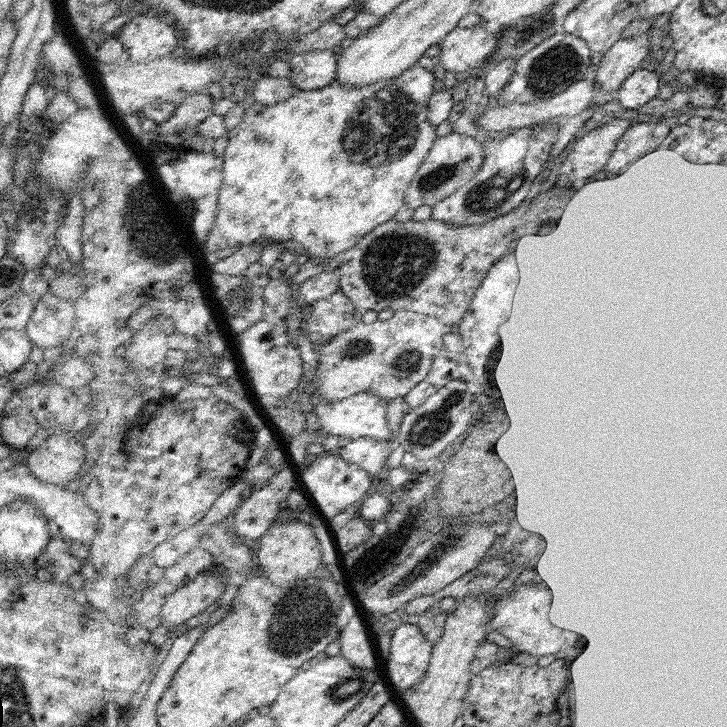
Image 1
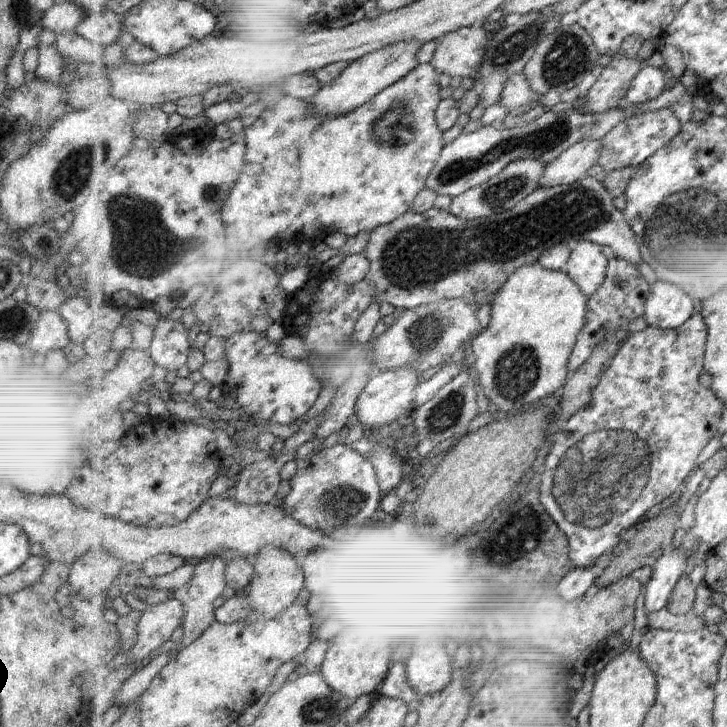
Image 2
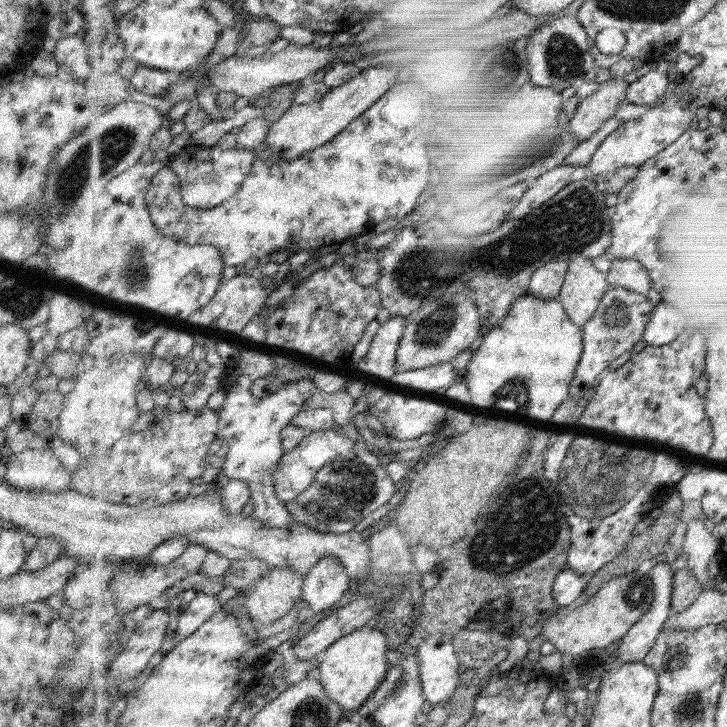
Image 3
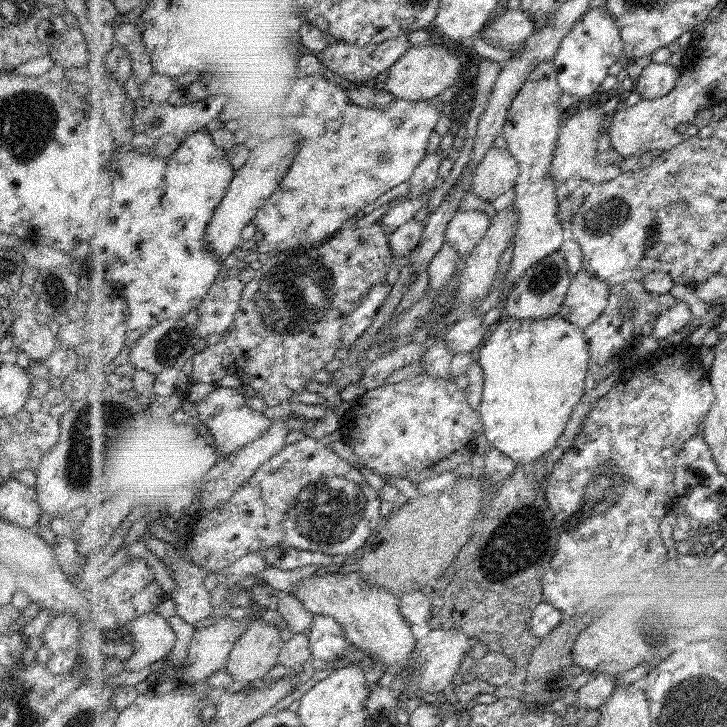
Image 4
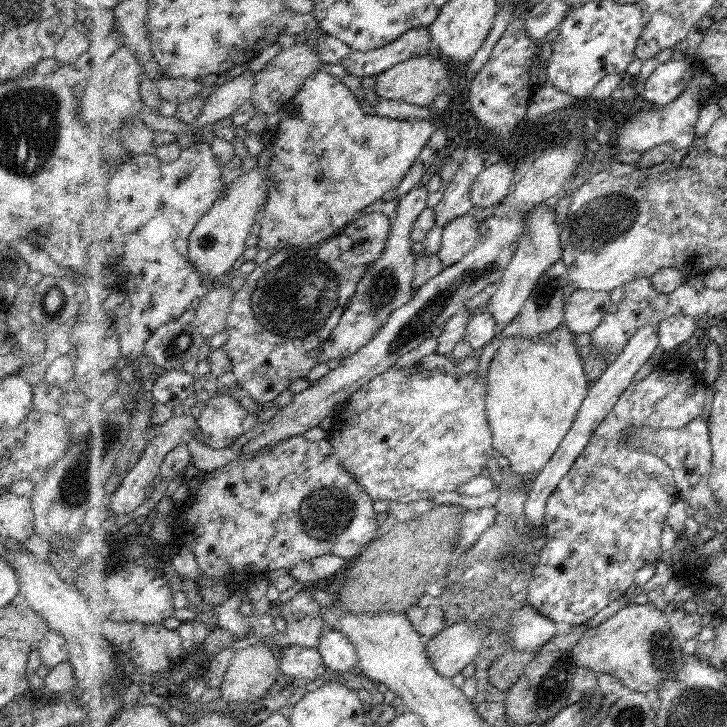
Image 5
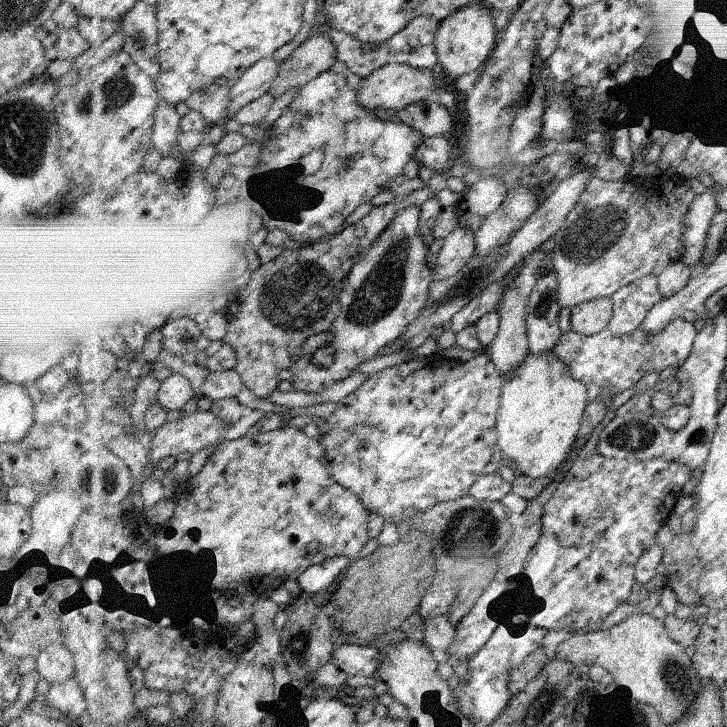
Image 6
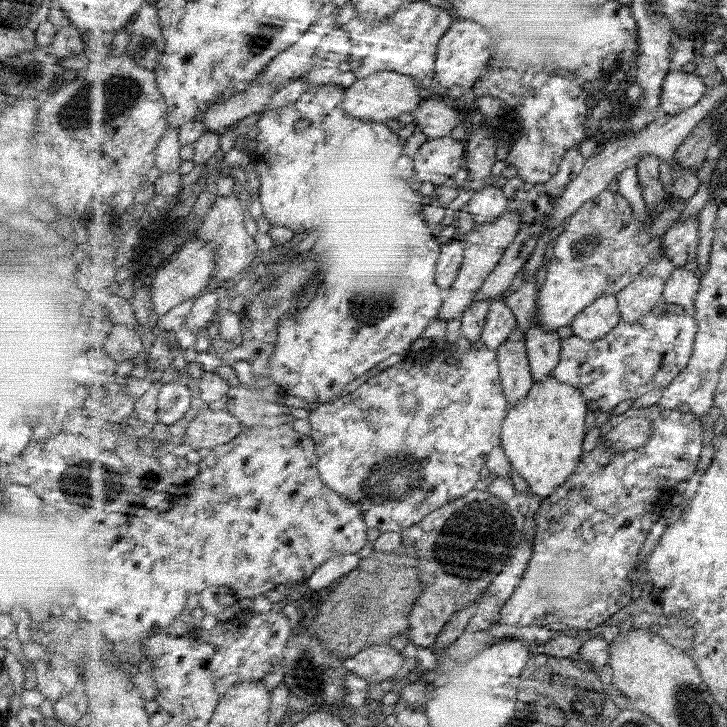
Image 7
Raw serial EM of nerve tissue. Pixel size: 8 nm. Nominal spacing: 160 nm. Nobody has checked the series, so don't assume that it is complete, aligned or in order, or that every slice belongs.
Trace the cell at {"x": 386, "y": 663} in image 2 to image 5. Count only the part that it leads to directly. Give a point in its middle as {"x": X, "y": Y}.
{"x": 329, "y": 724}

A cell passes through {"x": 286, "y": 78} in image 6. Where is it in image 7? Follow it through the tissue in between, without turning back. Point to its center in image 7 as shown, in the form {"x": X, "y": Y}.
{"x": 338, "y": 47}

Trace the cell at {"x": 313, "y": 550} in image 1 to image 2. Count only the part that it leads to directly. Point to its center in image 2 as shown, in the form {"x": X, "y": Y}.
{"x": 279, "y": 577}

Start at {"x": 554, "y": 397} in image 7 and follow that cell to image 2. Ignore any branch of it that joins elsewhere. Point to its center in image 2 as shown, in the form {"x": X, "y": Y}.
{"x": 523, "y": 357}

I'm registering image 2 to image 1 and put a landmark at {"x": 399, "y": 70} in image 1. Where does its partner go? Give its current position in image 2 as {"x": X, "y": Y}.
{"x": 407, "y": 66}

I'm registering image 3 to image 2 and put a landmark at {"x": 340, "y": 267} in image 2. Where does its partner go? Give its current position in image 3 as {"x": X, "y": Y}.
{"x": 336, "y": 280}

